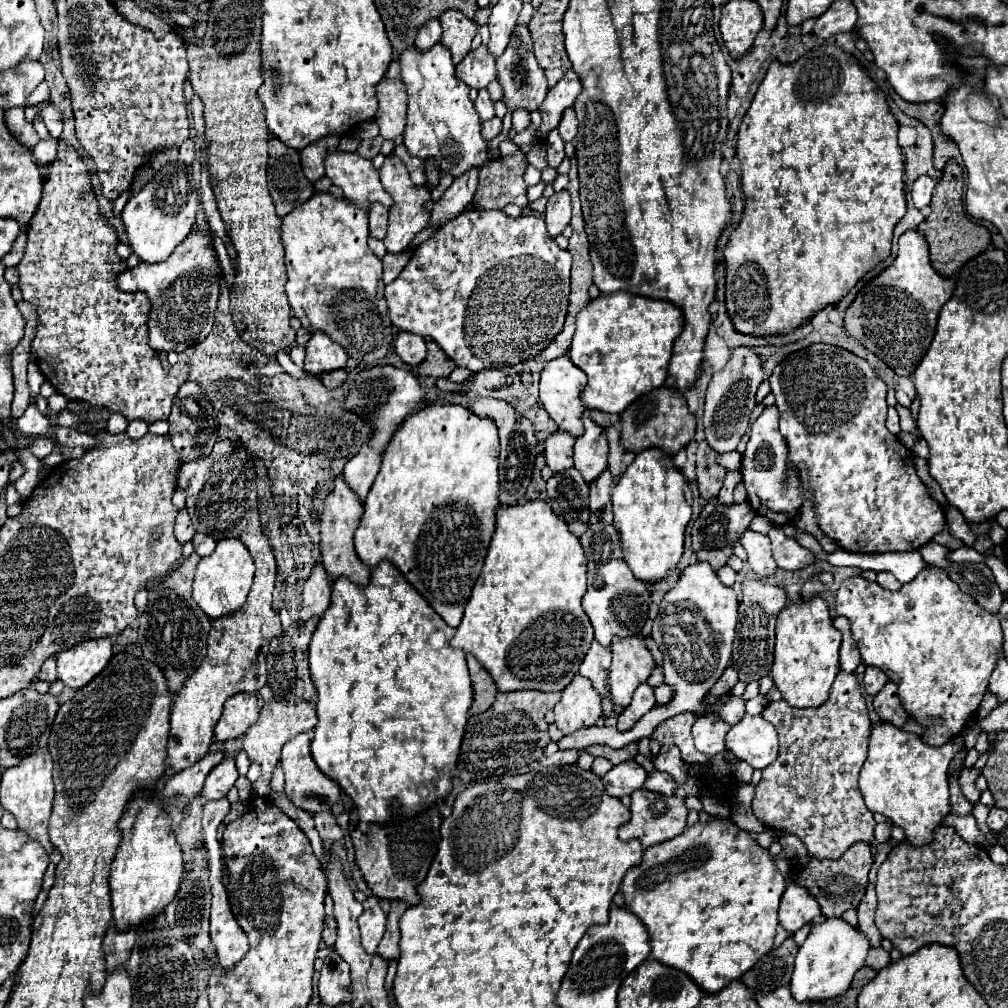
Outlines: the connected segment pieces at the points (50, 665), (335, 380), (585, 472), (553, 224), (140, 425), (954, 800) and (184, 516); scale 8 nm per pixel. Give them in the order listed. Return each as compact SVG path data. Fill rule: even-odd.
M52 656L52 658L48 658L44 664L42 664L42 668L40 668L40 672L38 672L38 678L40 680L46 680L46 682L54 682L58 676L56 676L56 658Z
M334 370L332 374L322 374L322 376L320 376L320 380L322 380L322 384L324 384L326 388L336 388L336 386L340 386L346 378L348 378L348 372L346 372L346 370Z
M582 418L584 434L574 444L574 468L590 484L608 466L608 442L604 428L590 418Z
M566 190L556 192L548 198L548 206L544 212L544 220L546 220L546 228L552 234L552 238L556 238L570 222L570 194Z
M134 420L129 422L126 431L130 438L137 440L149 431L149 425L142 420Z
M956 774L950 776L950 810L952 810L952 814L956 814L956 816L966 816L966 814L970 814L970 810L972 810L972 804L964 798L964 794L962 794L960 788L958 788Z
M180 510L178 516L176 516L176 526L174 526L174 534L178 538L178 542L188 542L192 536L194 536L194 526L190 524L190 516L186 510Z

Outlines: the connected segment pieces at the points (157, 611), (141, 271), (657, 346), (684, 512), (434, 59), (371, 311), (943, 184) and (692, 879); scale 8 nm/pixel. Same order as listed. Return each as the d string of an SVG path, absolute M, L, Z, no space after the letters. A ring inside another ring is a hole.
M192 554L168 578L158 582L158 588L148 588L148 606L144 612L140 612L146 620L138 620L138 642L142 646L142 652L150 662L158 664L164 670L172 696L202 662L206 654L206 638L212 626L212 620L192 598L192 580L198 560L200 556Z
M194 230L176 250L170 254L166 262L158 264L144 264L140 262L132 270L124 270L118 274L116 284L124 292L144 292L148 300L152 302L150 318L148 318L148 344L152 344L152 350L156 352L184 352L186 348L202 342L208 332L212 330L214 324L214 310L216 310L216 300L218 300L218 286L220 286L220 264L218 258L214 256L214 250L208 246L208 238L200 232Z
M630 292L602 294L590 300L588 306L582 308L576 318L576 334L568 352L570 360L588 376L588 384L580 394L580 402L584 402L584 406L592 410L620 414L640 394L646 394L648 390L662 386L666 380L668 362L672 358L672 346L678 334L682 332L682 326L682 310L666 300L650 300L644 296L634 296Z
M656 448L640 452L612 490L612 512L614 512L614 528L618 530L622 542L624 562L630 566L634 576L646 584L656 584L664 580L664 576L670 570L674 570L680 562L684 550L684 530L692 516L692 490L686 484L682 472L674 468L674 464L670 462L670 456Z
M440 42L426 52L416 50L416 46L408 46L408 50L398 54L398 64L400 80L404 82L408 94L406 130L402 134L408 154L422 160L436 158L440 170L454 176L460 176L474 166L484 166L490 158L488 142L480 136L482 122L468 96L470 88L456 76L456 64L452 62L448 50L444 50ZM442 128L448 130L442 132Z
M314 192L314 198L308 198L308 202L304 202L302 206L298 206L296 210L292 210L290 214L286 214L282 218L282 228L280 228L280 236L282 236L282 244L284 244L284 264L286 264L286 274L288 274L288 282L286 282L286 294L288 294L288 302L290 308L294 312L294 316L302 322L302 328L308 330L310 334L320 330L324 334L328 334L330 338L334 338L346 352L350 358L356 358L358 362L372 366L374 362L378 362L380 358L386 356L388 348L392 346L392 338L394 338L394 328L388 320L386 314L386 300L384 300L384 282L382 282L382 260L374 256L374 252L368 248L366 240L368 240L368 214L366 210L356 208L354 204L346 202L346 200L336 200L330 192Z
M948 160L942 170L942 178L934 188L934 196L930 202L932 212L926 218L926 230L924 230L924 236L930 246L932 266L942 276L954 276L970 258L984 252L986 246L990 244L990 232L984 226L974 224L966 216L962 206L962 188L964 188L962 168L954 160Z
M710 820L696 822L676 838L644 850L642 864L626 872L620 892L626 908L646 926L652 956L666 966L686 972L706 992L718 992L730 980L748 972L772 948L784 886L786 878L778 872L768 850L758 846L754 834L740 830L730 820Z

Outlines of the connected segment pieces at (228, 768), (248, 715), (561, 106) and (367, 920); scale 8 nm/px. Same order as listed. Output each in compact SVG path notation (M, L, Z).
M224 758L220 764L216 764L210 774L206 776L206 782L204 782L204 790L202 790L202 796L206 800L220 800L220 798L226 798L228 790L236 784L238 780L238 770L236 770L236 764L232 758Z
M238 692L230 696L224 704L224 712L214 728L214 736L218 742L226 742L230 738L242 736L258 718L258 698L250 692Z
M568 68L564 78L554 88L548 90L546 100L540 108L540 112L542 112L542 126L540 126L542 140L546 140L546 134L558 126L562 112L574 104L576 94L580 94L580 90L582 90L580 78L576 76L576 72L572 68Z
M374 906L370 910L364 910L362 916L358 918L360 934L362 934L362 946L366 952L376 954L376 948L384 936L384 926L386 926L386 914L382 912L380 906Z

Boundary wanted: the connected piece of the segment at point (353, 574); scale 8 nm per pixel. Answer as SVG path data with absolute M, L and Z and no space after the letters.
M338 474L334 478L334 490L324 498L324 512L320 516L320 552L322 552L322 564L332 580L346 576L356 584L368 584L370 568L358 558L354 550L354 530L358 526L358 520L362 516L364 508L360 498L356 498L354 490L348 486L344 474Z

